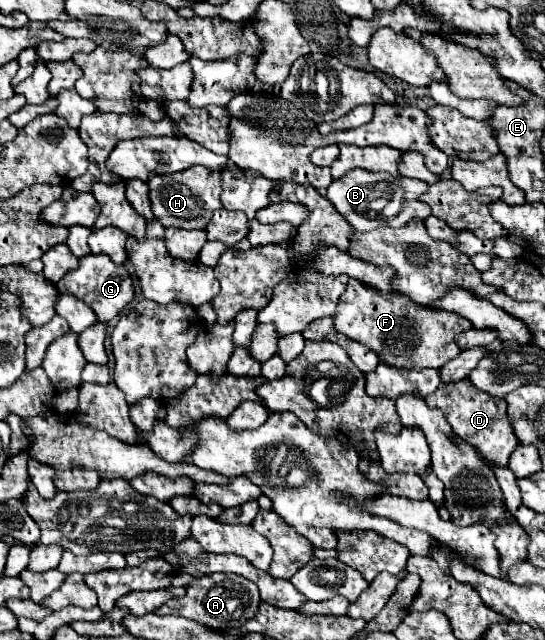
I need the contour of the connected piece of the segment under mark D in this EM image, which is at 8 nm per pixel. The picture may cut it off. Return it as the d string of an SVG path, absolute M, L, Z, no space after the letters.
M463 380L463 382L453 382L453 384L441 384L431 396L427 396L427 404L441 408L447 422L451 424L453 432L459 438L463 438L465 442L469 442L471 446L475 446L475 450L483 458L487 458L491 462L499 462L499 466L509 464L511 450L515 450L519 440L511 428L505 400L491 398L489 394L475 390L471 386L471 382Z

